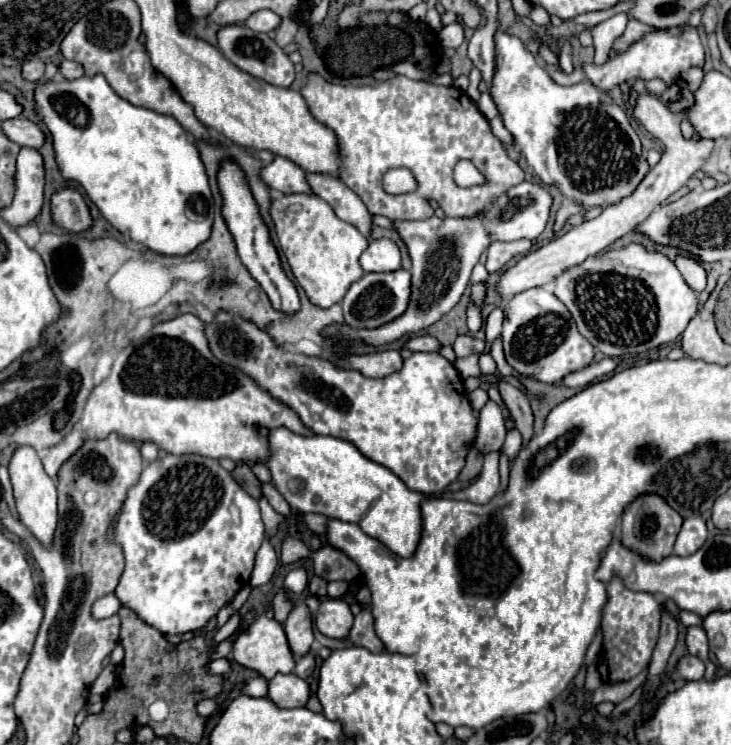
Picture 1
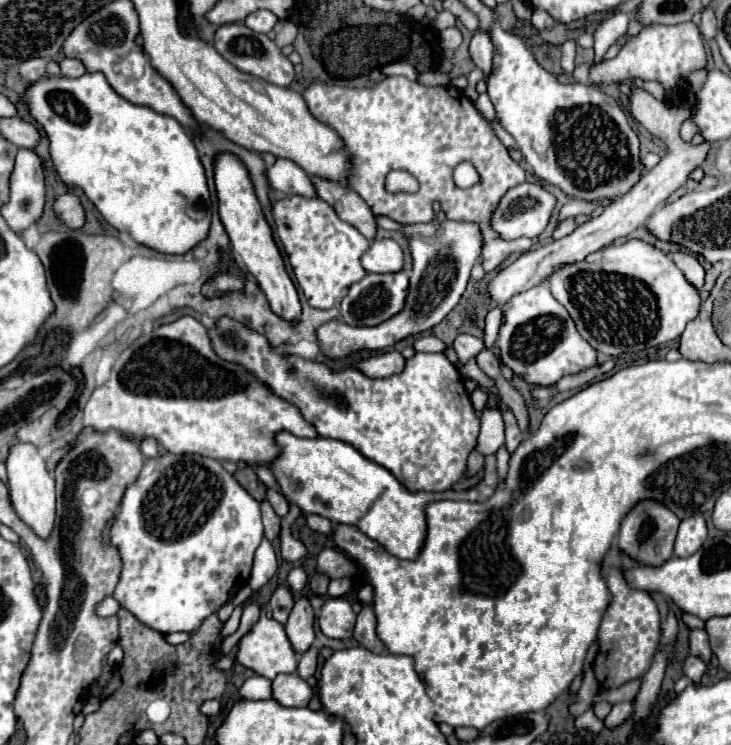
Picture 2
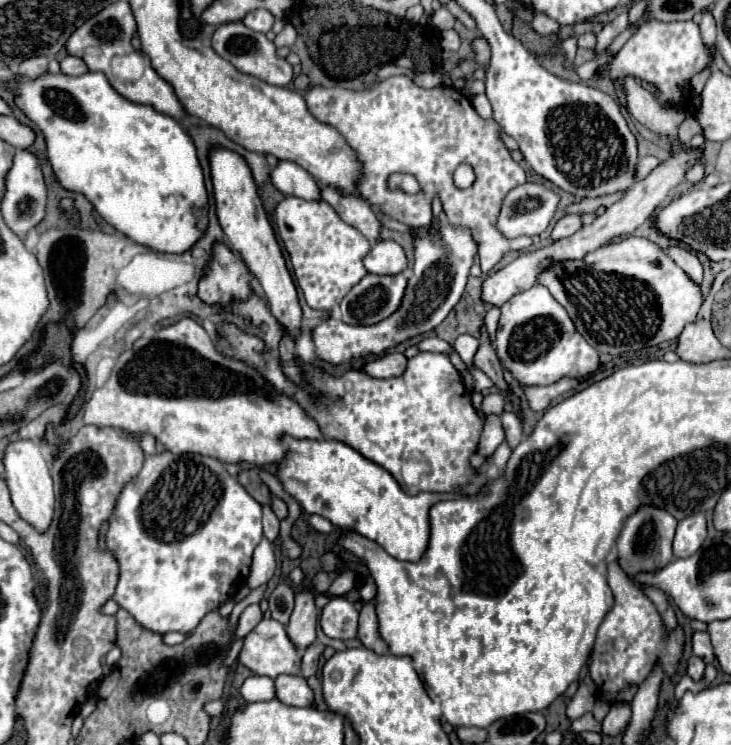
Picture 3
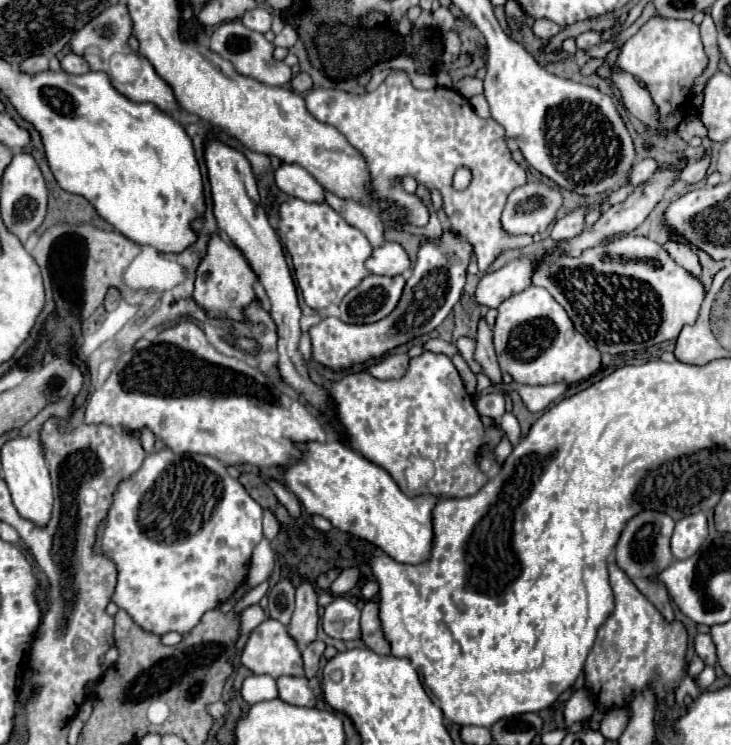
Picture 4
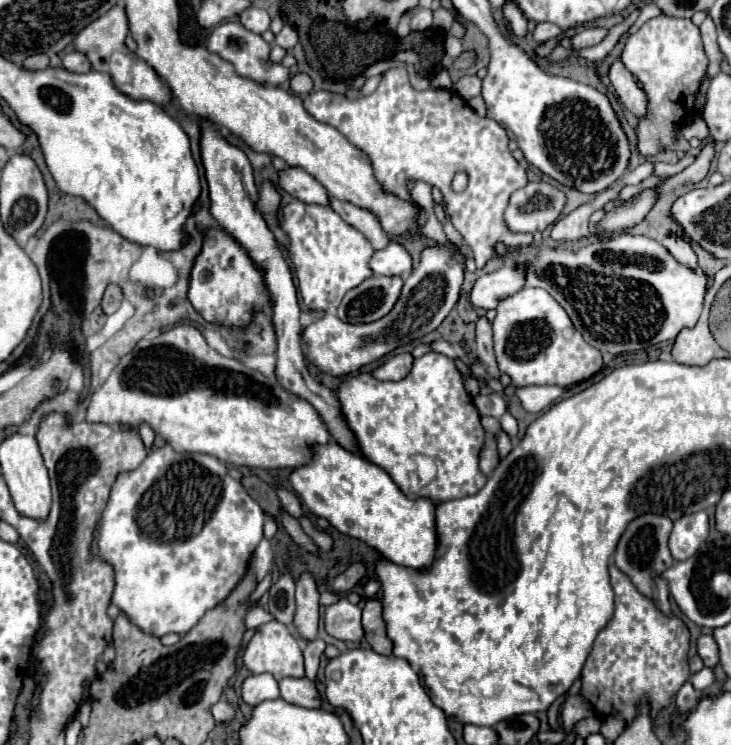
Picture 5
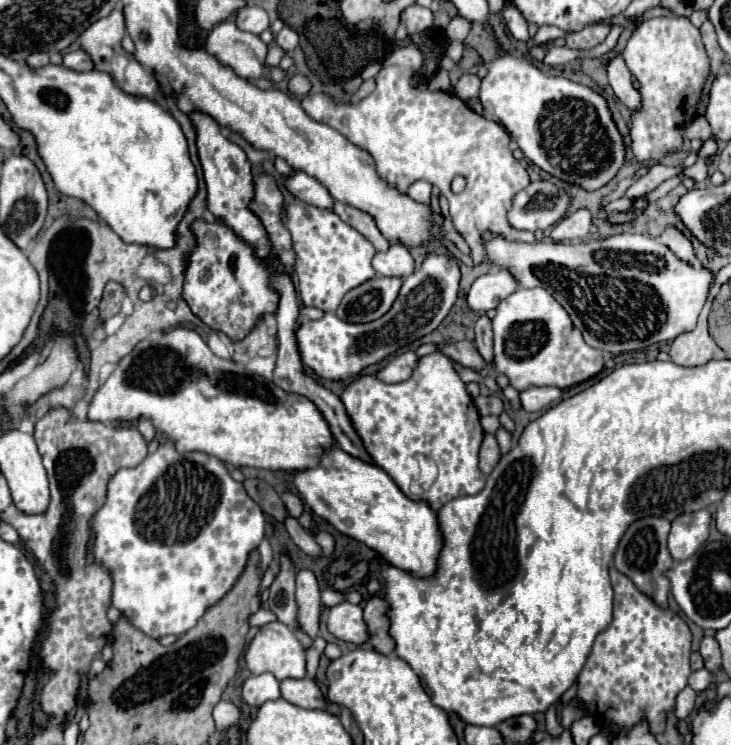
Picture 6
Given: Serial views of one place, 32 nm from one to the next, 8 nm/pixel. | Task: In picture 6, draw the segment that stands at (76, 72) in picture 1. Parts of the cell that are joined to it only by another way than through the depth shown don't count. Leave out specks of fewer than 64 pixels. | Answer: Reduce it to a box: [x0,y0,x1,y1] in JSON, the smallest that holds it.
[64,50,94,72]

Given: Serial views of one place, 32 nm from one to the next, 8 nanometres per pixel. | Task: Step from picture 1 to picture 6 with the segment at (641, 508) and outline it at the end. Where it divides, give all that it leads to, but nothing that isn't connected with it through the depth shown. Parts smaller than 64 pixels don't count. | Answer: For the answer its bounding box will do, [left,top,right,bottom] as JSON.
[614,518,672,606]

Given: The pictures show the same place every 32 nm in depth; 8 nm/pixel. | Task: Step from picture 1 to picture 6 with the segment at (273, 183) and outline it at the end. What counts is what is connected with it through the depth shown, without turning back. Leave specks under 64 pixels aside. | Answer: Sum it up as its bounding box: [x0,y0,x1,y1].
[286,172,334,210]

